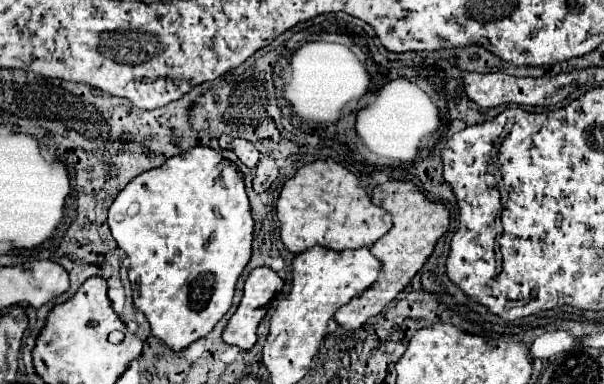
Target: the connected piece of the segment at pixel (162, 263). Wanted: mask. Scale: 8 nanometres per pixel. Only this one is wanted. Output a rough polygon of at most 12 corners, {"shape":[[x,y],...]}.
{"shape":[[193,147],[109,207],[133,305],[175,353],[251,259],[243,175]]}

